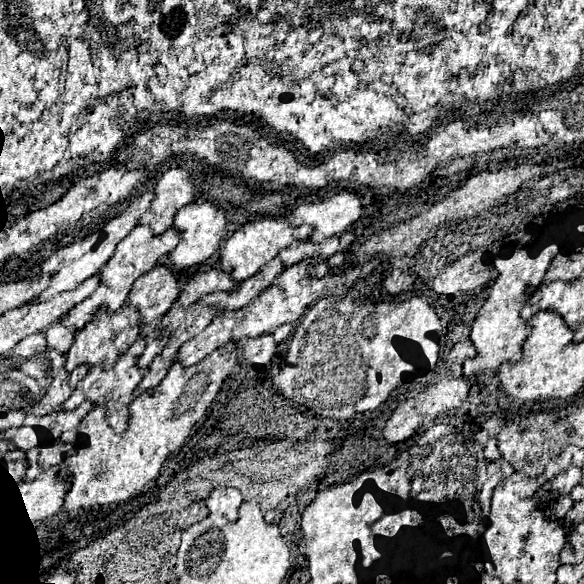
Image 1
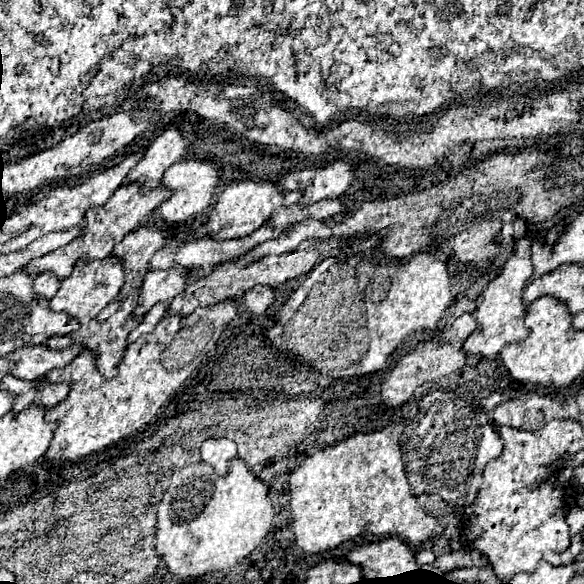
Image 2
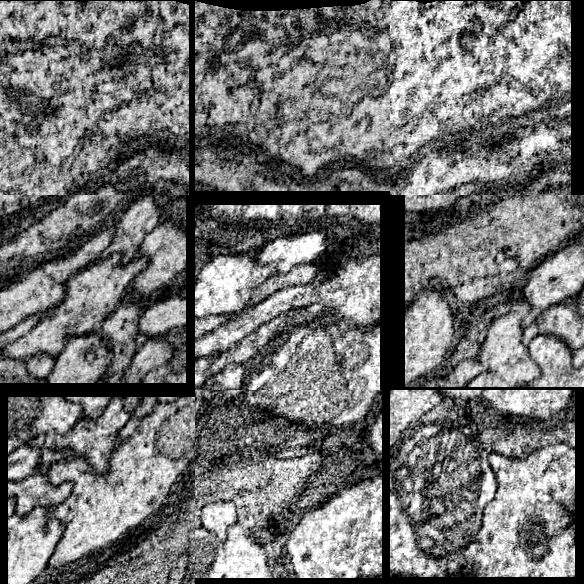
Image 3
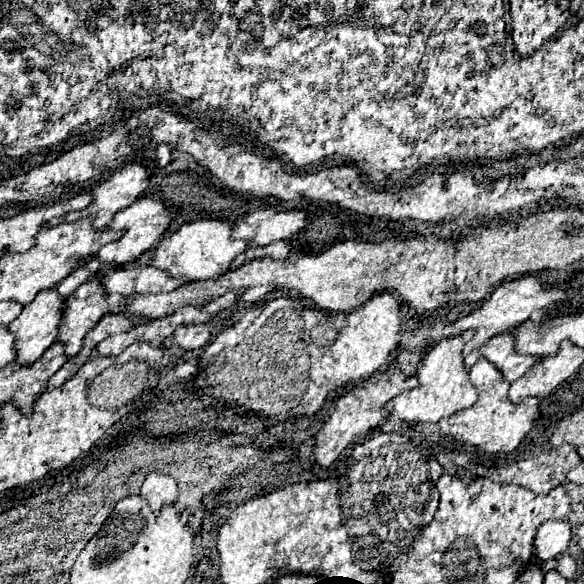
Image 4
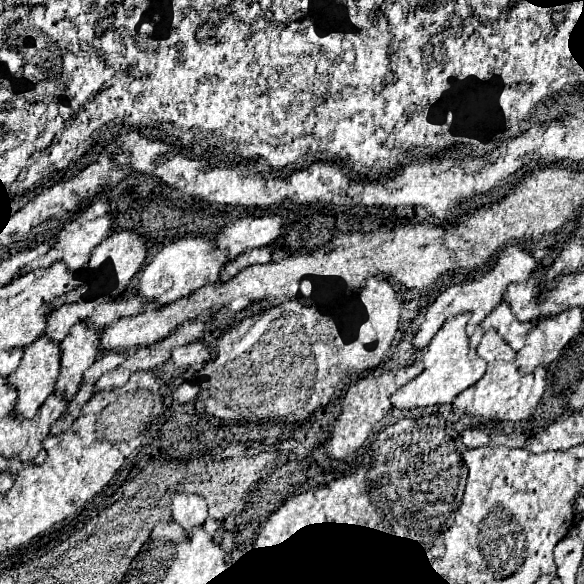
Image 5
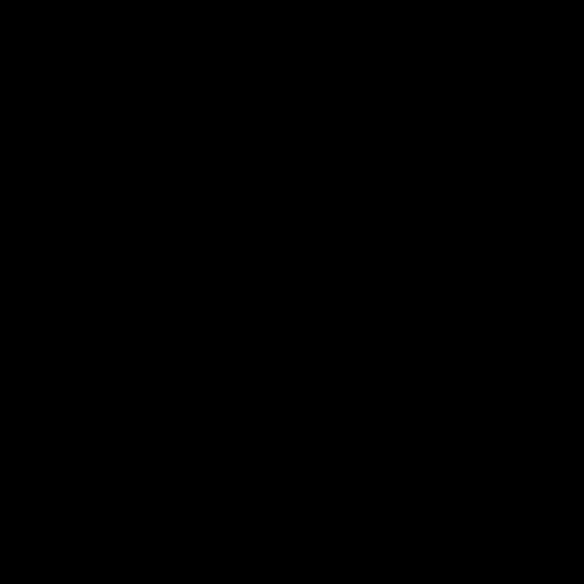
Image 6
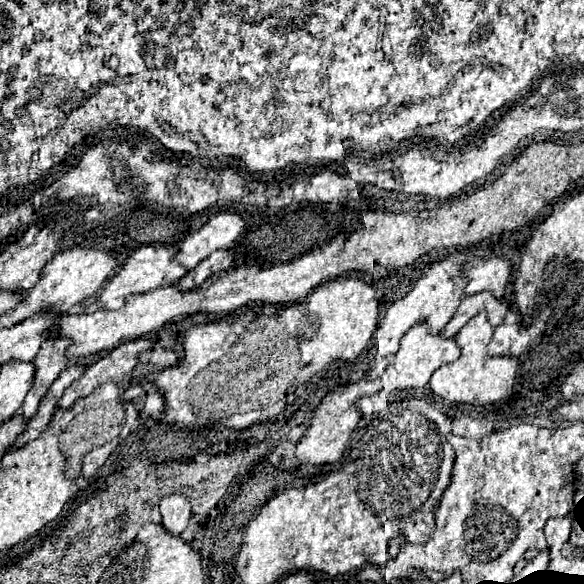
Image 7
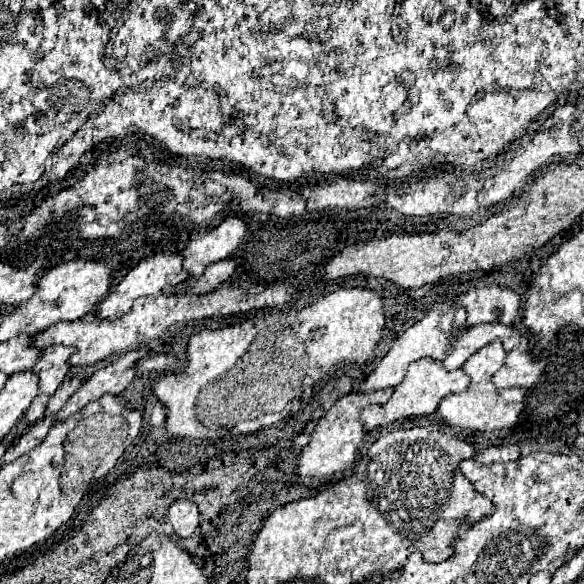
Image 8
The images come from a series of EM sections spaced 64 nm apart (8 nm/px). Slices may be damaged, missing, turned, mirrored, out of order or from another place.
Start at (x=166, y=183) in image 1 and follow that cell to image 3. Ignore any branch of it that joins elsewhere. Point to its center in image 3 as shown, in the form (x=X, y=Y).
(x=143, y=216)

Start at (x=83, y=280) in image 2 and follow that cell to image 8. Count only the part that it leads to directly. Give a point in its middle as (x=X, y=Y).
(x=3, y=411)

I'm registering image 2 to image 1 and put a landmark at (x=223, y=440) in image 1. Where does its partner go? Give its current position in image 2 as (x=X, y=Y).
(x=225, y=387)

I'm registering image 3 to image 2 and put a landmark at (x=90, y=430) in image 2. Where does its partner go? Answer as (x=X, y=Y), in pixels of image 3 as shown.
(x=105, y=518)

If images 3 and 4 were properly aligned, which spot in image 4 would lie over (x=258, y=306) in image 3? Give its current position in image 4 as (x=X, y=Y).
(x=241, y=271)

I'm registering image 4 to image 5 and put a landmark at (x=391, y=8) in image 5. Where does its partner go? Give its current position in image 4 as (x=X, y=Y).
(x=434, y=27)

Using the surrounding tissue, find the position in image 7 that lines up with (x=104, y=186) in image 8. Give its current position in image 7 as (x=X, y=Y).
(x=91, y=182)

